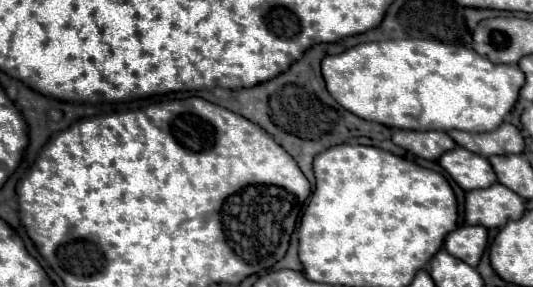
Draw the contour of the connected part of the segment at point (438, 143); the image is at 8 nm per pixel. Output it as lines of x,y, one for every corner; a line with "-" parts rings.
395,129
393,131
393,143
407,149
409,153
437,161
445,151
451,151
455,147
455,141
443,131
403,131

